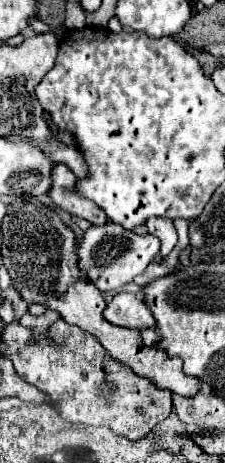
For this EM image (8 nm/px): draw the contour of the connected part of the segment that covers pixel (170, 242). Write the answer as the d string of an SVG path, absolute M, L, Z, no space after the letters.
M153 217L147 221L147 229L161 241L161 255L167 257L167 253L175 247L177 243L177 231L169 219Z

